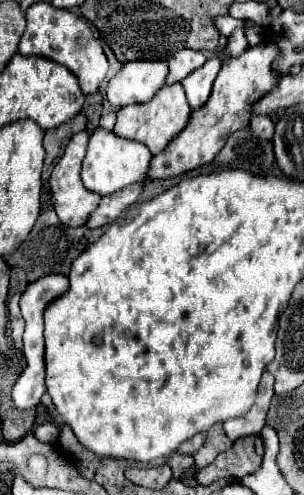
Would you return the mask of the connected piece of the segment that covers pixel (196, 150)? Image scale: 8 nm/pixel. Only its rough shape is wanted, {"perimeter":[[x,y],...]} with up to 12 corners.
{"perimeter":[[277,47],[227,59],[149,179],[211,163],[277,85]]}

